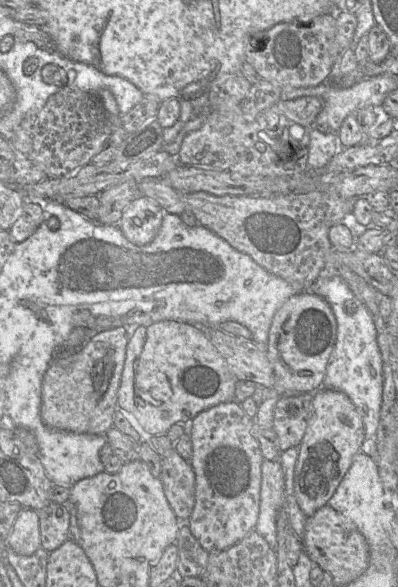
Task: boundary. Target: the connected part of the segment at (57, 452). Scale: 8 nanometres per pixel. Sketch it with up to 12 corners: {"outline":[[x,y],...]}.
{"outline":[[42,424],[38,455],[53,485],[104,472],[104,435]]}

